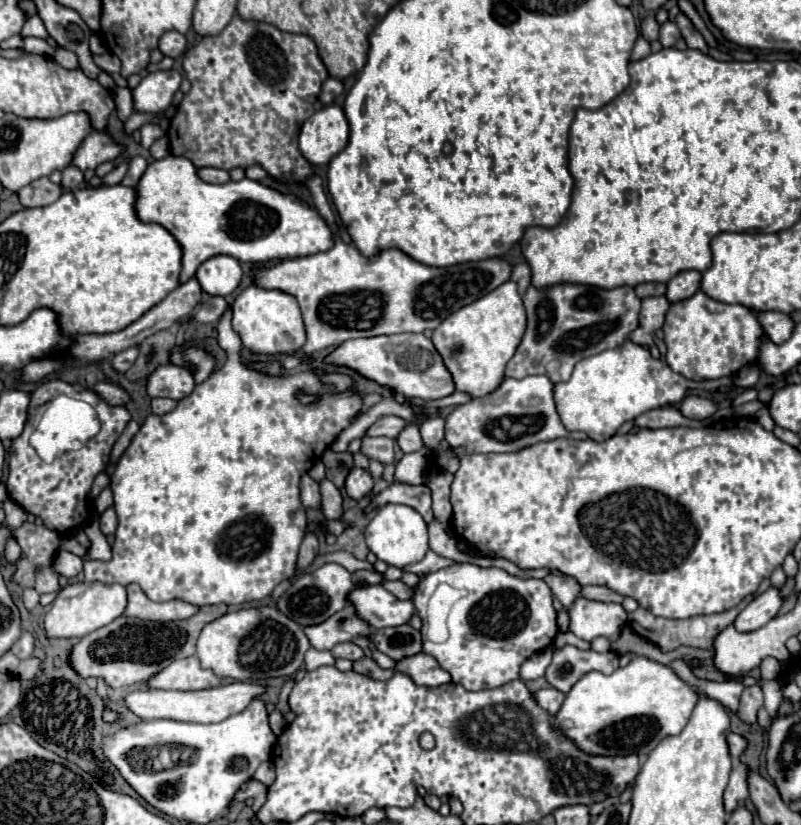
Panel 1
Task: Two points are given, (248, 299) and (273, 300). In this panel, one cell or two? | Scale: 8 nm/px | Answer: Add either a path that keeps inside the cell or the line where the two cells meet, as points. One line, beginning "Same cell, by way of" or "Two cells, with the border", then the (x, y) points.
Same cell, by way of (261, 299)

